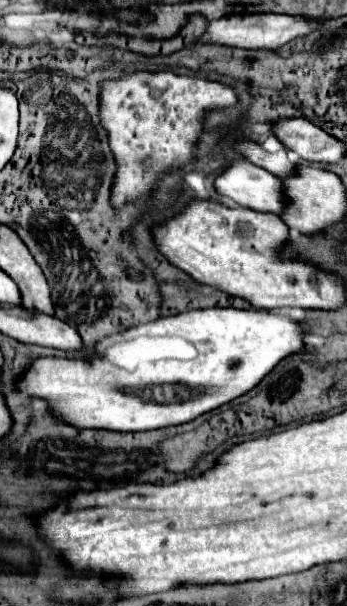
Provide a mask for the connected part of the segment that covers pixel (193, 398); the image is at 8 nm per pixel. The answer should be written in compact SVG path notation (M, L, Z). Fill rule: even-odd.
M214 307L214 309L196 309L196 311L186 311L180 315L172 315L172 317L160 317L156 321L126 329L124 333L120 333L118 337L108 337L104 341L98 343L98 359L92 359L90 363L86 361L72 361L72 359L56 359L56 357L46 357L46 359L38 359L34 361L34 365L30 367L30 371L22 377L20 381L20 389L24 389L28 395L32 397L40 397L46 399L54 411L58 413L60 419L64 419L70 425L76 427L92 427L92 429L112 429L112 431L148 431L148 429L160 429L160 427L170 427L170 425L180 425L180 423L188 423L192 419L196 419L202 413L208 413L212 409L218 409L242 395L246 395L248 391L252 391L282 359L294 355L294 353L306 353L308 347L304 343L304 333L306 333L306 325L298 319L274 313L274 311L266 311L266 309L236 309L236 307Z

